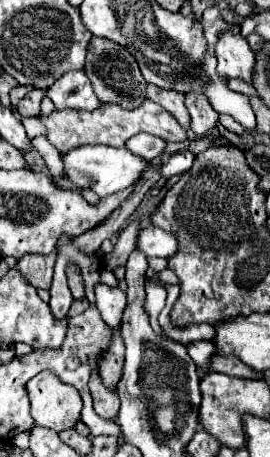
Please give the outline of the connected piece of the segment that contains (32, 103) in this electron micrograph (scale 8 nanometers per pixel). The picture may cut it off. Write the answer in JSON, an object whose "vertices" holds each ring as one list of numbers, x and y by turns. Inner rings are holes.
{"vertices":[[31,90,19,104,17,104,17,112,23,116,23,118,27,118,27,116,39,116,39,104,41,104,41,100,43,100,43,96,45,96,45,92,41,92,41,90]]}

